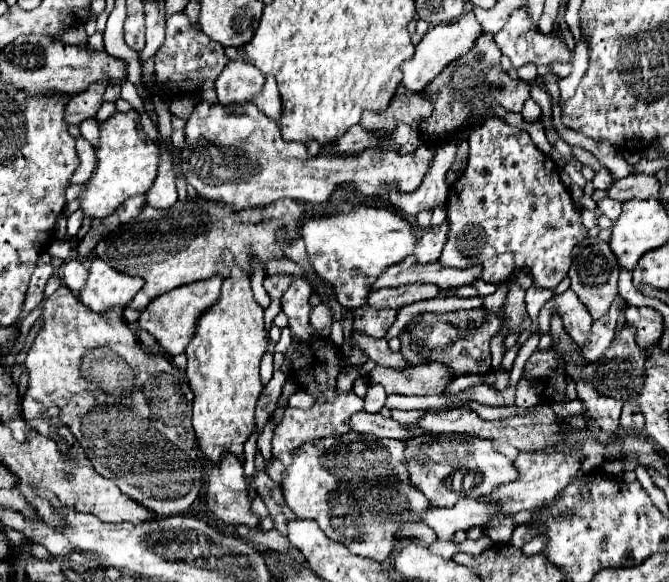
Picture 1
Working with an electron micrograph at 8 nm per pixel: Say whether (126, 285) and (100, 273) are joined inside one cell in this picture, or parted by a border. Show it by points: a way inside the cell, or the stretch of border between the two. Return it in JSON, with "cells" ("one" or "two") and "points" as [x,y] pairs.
{"cells":"one","points":[[112,282]]}

